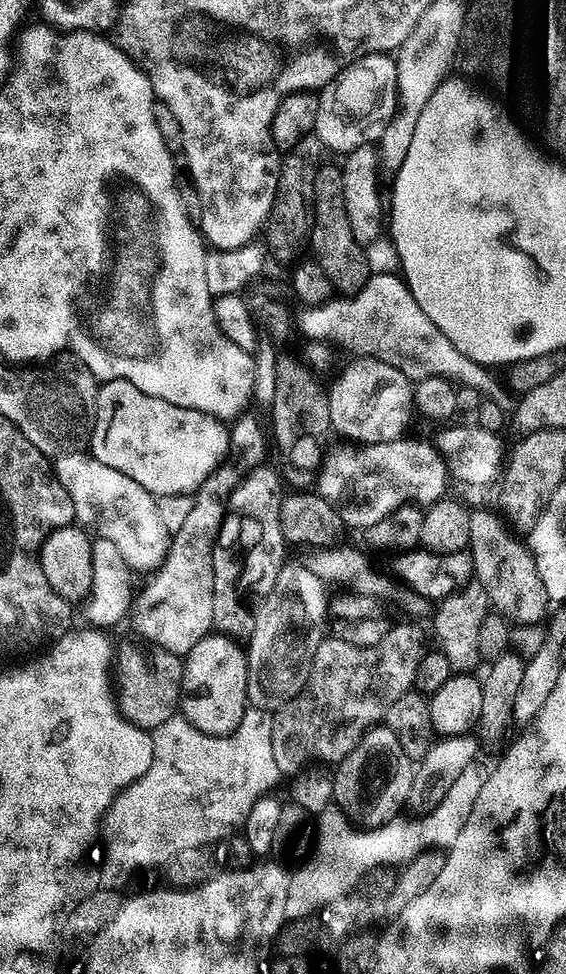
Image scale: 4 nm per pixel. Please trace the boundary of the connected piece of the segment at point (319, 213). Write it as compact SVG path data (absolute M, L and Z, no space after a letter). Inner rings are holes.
M320 164L314 174L312 195L312 230L310 233L311 255L325 271L333 289L340 294L362 290L369 278L368 256L363 245L350 231L350 218L346 218L346 198L342 198L342 174L337 165Z

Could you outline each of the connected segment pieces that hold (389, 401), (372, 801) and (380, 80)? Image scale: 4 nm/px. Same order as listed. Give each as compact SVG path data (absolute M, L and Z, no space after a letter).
M352 358L327 389L330 422L335 435L357 440L357 445L399 440L414 417L414 384L394 366L374 359Z
M373 726L368 729L367 732L361 736L360 741L354 746L354 750L350 750L350 754L346 754L346 758L341 760L338 767L334 772L334 779L332 781L332 795L334 797L335 803L339 807L343 808L345 812L348 813L349 817L357 818L356 816L361 816L362 819L368 820L369 825L379 826L389 818L396 818L401 815L400 807L408 800L408 795L411 797L414 792L414 765L410 758L406 758L406 750L402 750L402 746L398 742L398 738L394 734L394 730L390 730L387 726Z
M375 52L360 56L324 88L319 89L318 118L314 135L332 152L347 154L367 144L375 145L396 116L396 61L391 55Z

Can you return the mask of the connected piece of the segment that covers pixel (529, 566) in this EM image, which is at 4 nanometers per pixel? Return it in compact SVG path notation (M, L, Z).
M472 512L468 548L475 579L488 595L489 605L499 615L516 625L536 624L547 614L550 601L536 569L536 557L527 543L508 529L507 522L498 513Z

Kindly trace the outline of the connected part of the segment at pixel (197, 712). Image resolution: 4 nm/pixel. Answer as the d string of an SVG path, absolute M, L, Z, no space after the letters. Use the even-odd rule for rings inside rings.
M209 634L183 657L184 677L179 711L202 734L228 736L242 722L248 702L248 658L243 647L227 634Z

